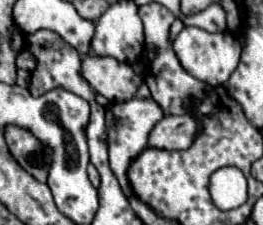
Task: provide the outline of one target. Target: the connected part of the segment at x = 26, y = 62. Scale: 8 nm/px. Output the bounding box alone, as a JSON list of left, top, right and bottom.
[17,50,37,72]

